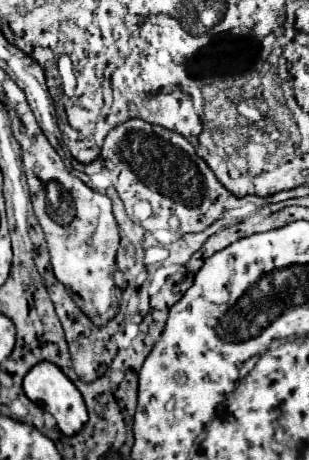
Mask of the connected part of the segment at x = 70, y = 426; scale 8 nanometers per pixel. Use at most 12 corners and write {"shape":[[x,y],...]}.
{"shape":[[51,362],[23,380],[31,402],[65,436],[87,422],[81,392]]}

